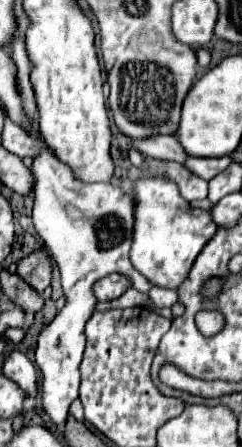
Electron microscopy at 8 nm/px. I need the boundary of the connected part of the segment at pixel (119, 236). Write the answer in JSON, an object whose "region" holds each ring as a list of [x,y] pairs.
{"region":[[[47,152],[35,158],[31,172],[35,176],[33,224],[61,270],[61,286],[67,296],[65,308],[41,330],[35,350],[35,362],[43,374],[43,408],[57,426],[63,426],[71,402],[79,396],[79,364],[85,350],[85,324],[97,306],[93,284],[113,272],[131,274],[133,288],[147,294],[151,282],[145,280],[129,260],[133,242],[133,198],[129,194],[113,184],[77,182],[69,166]]]}

